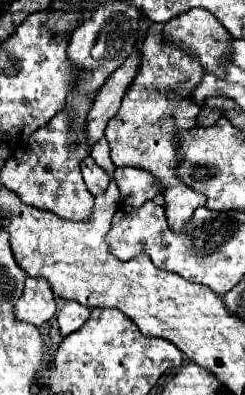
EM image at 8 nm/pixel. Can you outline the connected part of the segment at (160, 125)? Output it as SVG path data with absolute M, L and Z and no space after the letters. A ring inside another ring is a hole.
M153 24L143 42L143 60L139 74L135 76L133 84L123 96L119 112L109 120L105 128L105 138L111 146L111 160L115 166L141 168L157 178L165 196L167 222L175 234L183 232L183 226L187 226L193 212L199 206L205 206L207 202L207 198L201 192L185 186L183 180L177 176L177 134L181 130L195 128L197 114L201 110L193 102L187 102L183 94L187 94L187 86L195 86L195 82L199 82L201 74L201 64L195 62L195 58L187 58L187 54L179 52L179 48L163 44L161 24ZM171 86L183 86L183 90L179 90L179 94L171 94Z

